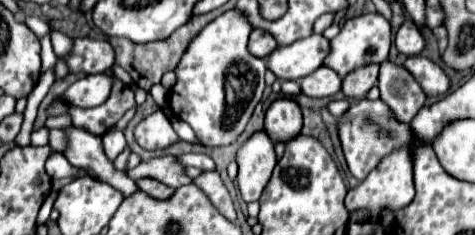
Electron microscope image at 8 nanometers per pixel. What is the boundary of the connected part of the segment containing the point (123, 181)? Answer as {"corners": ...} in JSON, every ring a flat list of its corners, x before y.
{"corners":[[67,126,67,128,63,128,63,132,67,138,63,156,73,166,85,168,89,172,89,176,111,184,113,188,121,190,125,196,129,196,137,190,137,184,125,172,117,172,113,168,113,164,107,160,103,146,101,146,101,136,95,136,89,130,83,130,77,126]]}

